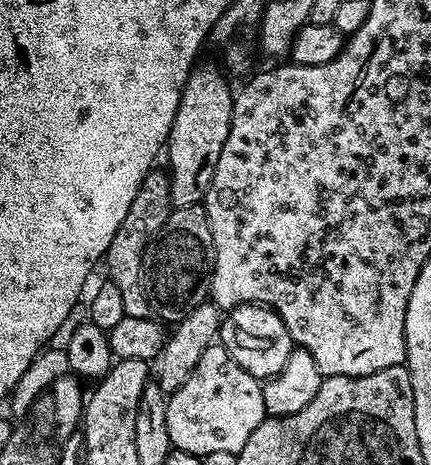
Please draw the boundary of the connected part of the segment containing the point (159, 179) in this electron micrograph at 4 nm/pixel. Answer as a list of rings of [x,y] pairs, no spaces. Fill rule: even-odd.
[[[153,169],[142,181],[136,191],[136,199],[132,199],[132,207],[128,207],[128,215],[124,215],[124,223],[112,235],[112,243],[104,258],[104,266],[109,280],[120,287],[120,299],[124,303],[124,311],[128,317],[149,317],[152,313],[150,297],[146,294],[146,276],[142,270],[142,256],[146,245],[164,227],[168,215],[172,212],[170,204],[170,179],[160,169]]]

